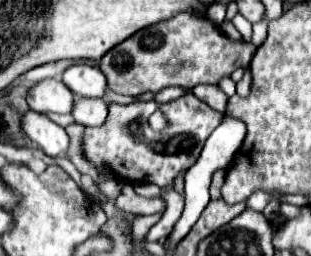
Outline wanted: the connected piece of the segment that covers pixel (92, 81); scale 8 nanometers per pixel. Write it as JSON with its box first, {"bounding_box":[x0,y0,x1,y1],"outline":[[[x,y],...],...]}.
{"bounding_box":[64,64,106,98],"outline":[[[76,64],[70,66],[64,72],[64,84],[74,92],[74,96],[84,98],[104,98],[106,92],[106,76],[96,68],[88,64]]]}

